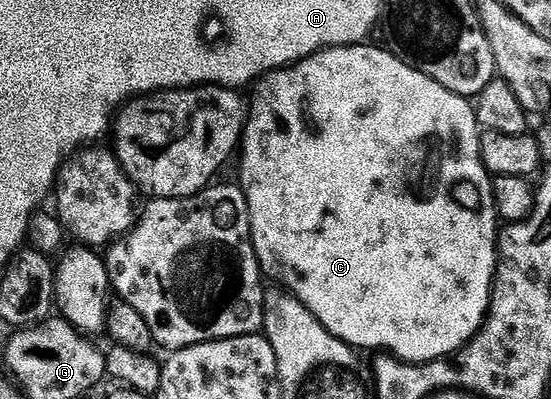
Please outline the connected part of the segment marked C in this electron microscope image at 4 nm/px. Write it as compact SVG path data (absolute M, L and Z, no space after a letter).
M369 46L329 47L326 51L316 51L292 67L281 67L260 80L253 103L251 99L247 107L245 134L239 144L239 186L247 201L253 248L268 278L270 275L273 281L288 288L336 339L342 339L350 347L370 347L373 353L391 353L402 363L430 363L456 355L476 337L489 313L493 276L497 274L499 234L493 179L481 160L483 132L477 125L474 104L464 95L443 89L443 85L424 75L412 62L401 60L381 47Z

